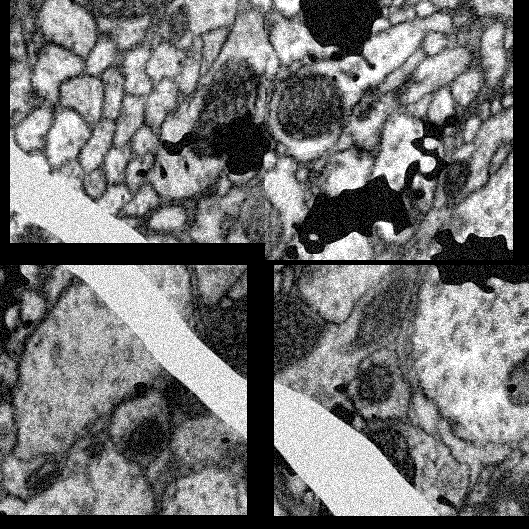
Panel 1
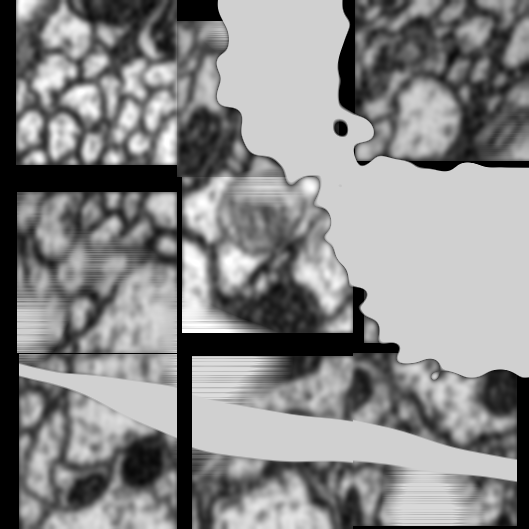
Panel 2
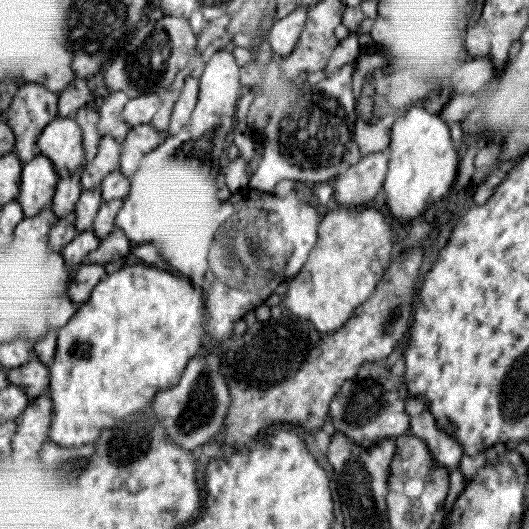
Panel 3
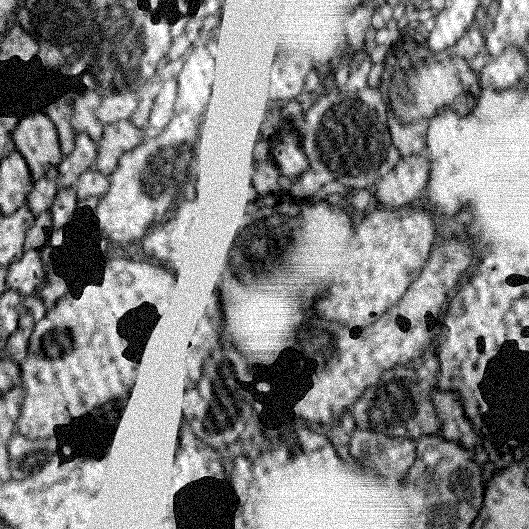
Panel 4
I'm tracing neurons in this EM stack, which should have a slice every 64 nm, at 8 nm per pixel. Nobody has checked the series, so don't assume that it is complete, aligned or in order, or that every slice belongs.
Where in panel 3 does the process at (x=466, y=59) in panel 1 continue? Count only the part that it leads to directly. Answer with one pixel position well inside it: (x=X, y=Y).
(x=474, y=76)

